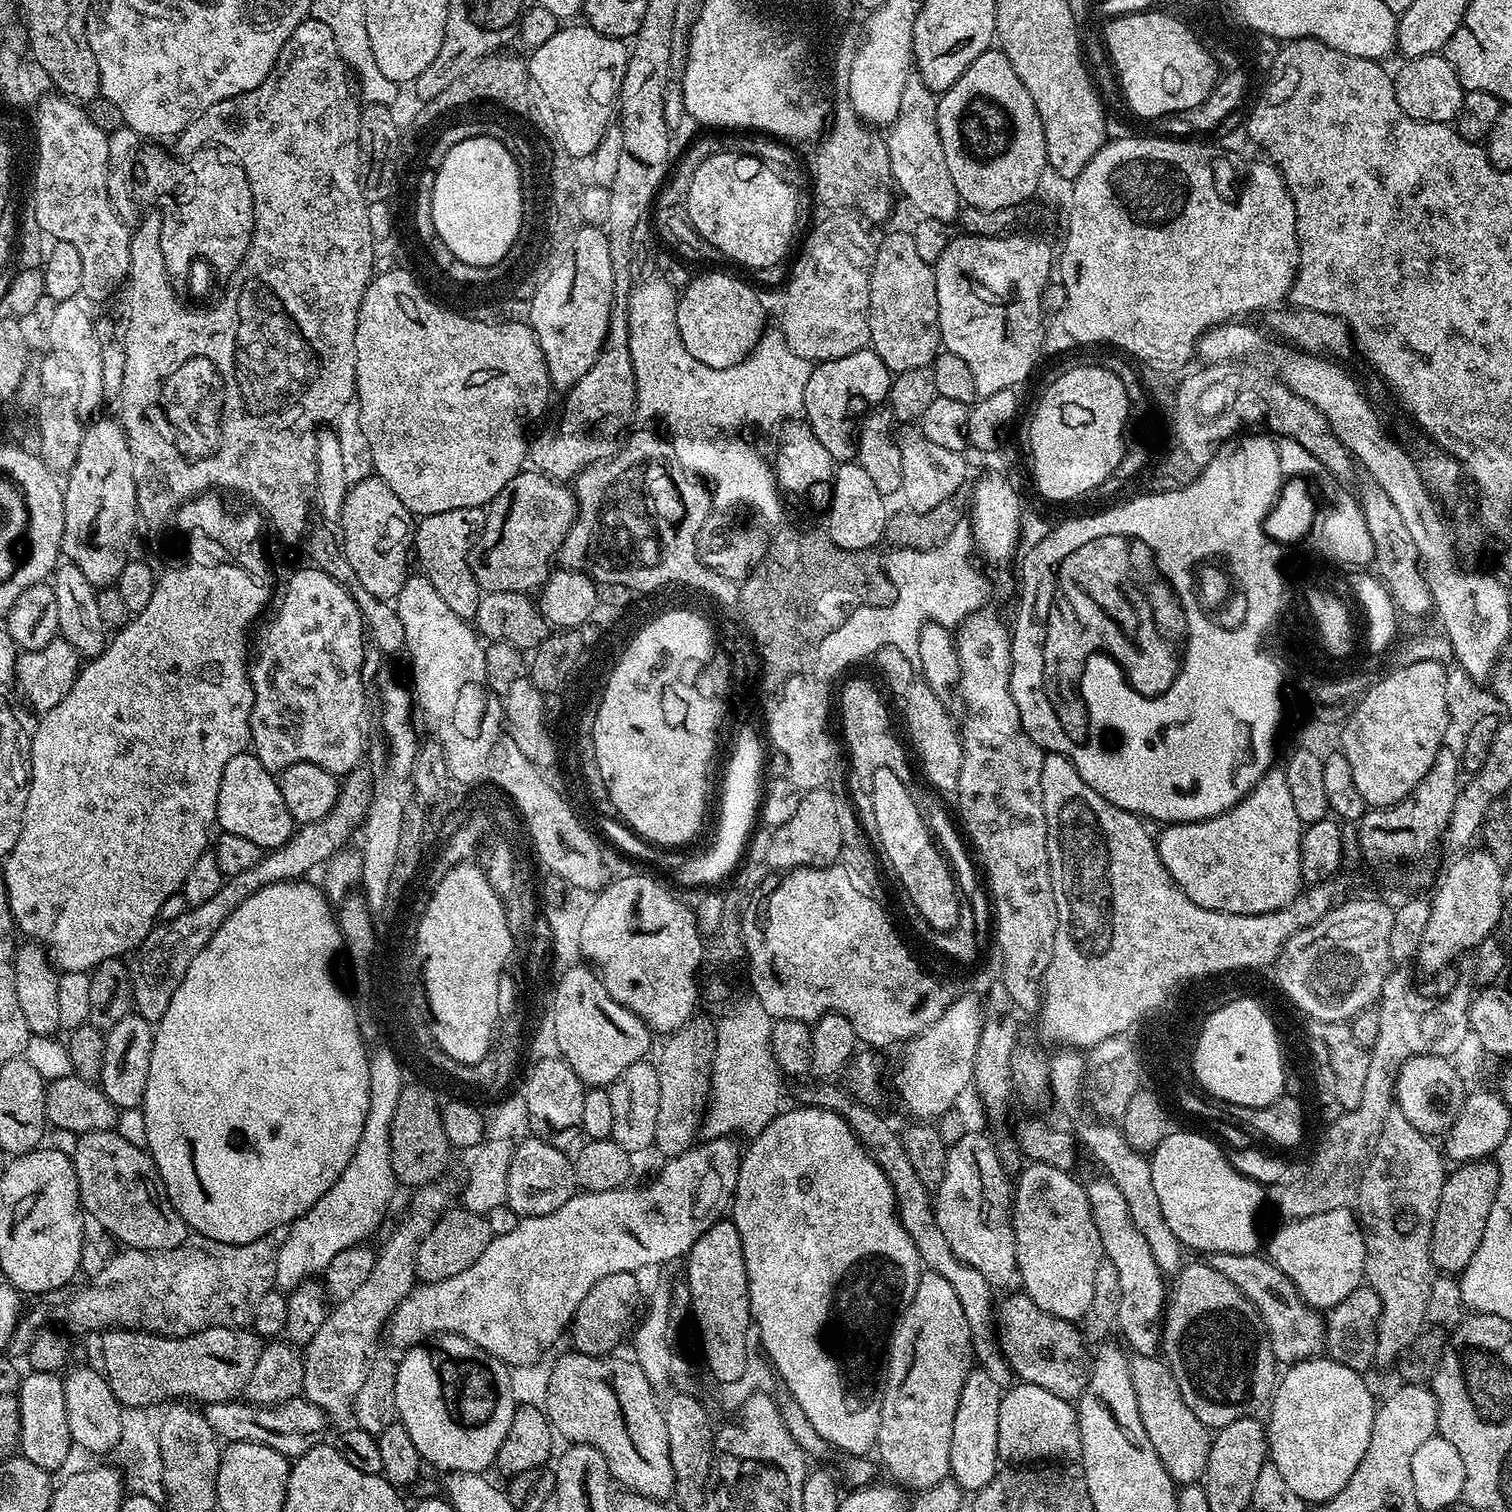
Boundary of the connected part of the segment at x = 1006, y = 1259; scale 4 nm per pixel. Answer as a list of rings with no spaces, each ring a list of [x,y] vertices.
[[[968,1130],[958,1142],[948,1145],[946,1174],[942,1174],[942,1182],[934,1188],[938,1230],[942,1230],[946,1242],[950,1242],[950,1250],[954,1250],[966,1266],[974,1266],[974,1270],[990,1282],[993,1290],[1006,1287],[1018,1276],[1010,1211],[1014,1192],[1010,1180],[1008,1184],[1004,1167],[997,1145],[992,1145],[982,1133]]]

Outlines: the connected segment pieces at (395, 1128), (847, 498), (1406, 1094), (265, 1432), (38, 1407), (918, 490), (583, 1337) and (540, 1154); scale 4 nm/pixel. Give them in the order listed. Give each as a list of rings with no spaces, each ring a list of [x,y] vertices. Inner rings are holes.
[[[405,1083],[398,1094],[398,1107],[394,1109],[394,1122],[390,1126],[390,1158],[394,1166],[397,1185],[408,1187],[408,1190],[423,1188],[441,1179],[444,1167],[448,1164],[450,1145],[446,1138],[446,1130],[442,1130],[440,1117],[441,1101],[436,1101],[436,1096],[424,1084]]]
[[[844,462],[832,477],[832,501],[826,509],[828,525],[826,531],[832,541],[842,550],[872,550],[879,540],[885,539],[884,531],[890,515],[889,501],[880,493],[866,470],[855,462]]]
[[[1443,1054],[1415,1056],[1404,1063],[1398,1074],[1394,1104],[1399,1112],[1406,1114],[1406,1122],[1410,1122],[1414,1130],[1429,1138],[1443,1137],[1450,1132],[1463,1108],[1466,1097],[1464,1083],[1465,1077],[1449,1057]]]
[[[300,1396],[274,1405],[255,1405],[242,1400],[214,1403],[207,1405],[203,1413],[217,1437],[223,1441],[250,1441],[268,1445],[289,1460],[296,1459],[321,1443],[328,1423],[327,1416],[320,1408]]]
[[[29,1371],[20,1381],[15,1393],[20,1411],[19,1451],[34,1466],[42,1466],[48,1473],[55,1473],[74,1452],[70,1438],[70,1425],[66,1423],[66,1402],[64,1401],[64,1382],[55,1372]]]
[[[905,423],[895,429],[899,456],[902,458],[902,486],[899,495],[913,512],[934,510],[941,502],[953,499],[956,491],[964,484],[968,476],[968,464],[964,452],[946,450],[938,446],[931,438],[926,438],[915,423]]]
[[[619,1272],[606,1274],[606,1278],[590,1286],[586,1298],[578,1302],[578,1310],[572,1315],[570,1337],[572,1336],[571,1347],[575,1351],[587,1356],[607,1356],[619,1349],[616,1347],[623,1342],[624,1335],[626,1340],[629,1333],[633,1331],[634,1321],[642,1304],[640,1284],[636,1279],[638,1276],[635,1272]],[[636,1307],[638,1307],[637,1312]]]
[[[529,1135],[513,1147],[510,1174],[506,1174],[506,1203],[518,1218],[545,1216],[558,1210],[578,1191],[576,1170],[569,1153]],[[521,1143],[521,1144],[519,1144]]]

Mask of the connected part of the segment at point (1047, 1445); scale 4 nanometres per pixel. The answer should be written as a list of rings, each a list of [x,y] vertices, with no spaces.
[[[1017,1383],[1000,1398],[998,1410],[998,1450],[1000,1460],[1028,1464],[1079,1457],[1081,1448],[1079,1413],[1069,1400],[1058,1398],[1040,1386]]]

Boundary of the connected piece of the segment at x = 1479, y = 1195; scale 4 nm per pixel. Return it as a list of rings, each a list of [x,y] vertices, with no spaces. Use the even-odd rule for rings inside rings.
[[[1492,1158],[1469,1160],[1454,1168],[1444,1177],[1432,1227],[1432,1266],[1440,1274],[1459,1274],[1470,1258],[1474,1258],[1474,1250],[1478,1250],[1478,1242],[1482,1242],[1482,1230],[1486,1230],[1486,1218],[1498,1194],[1500,1181],[1500,1171]]]

